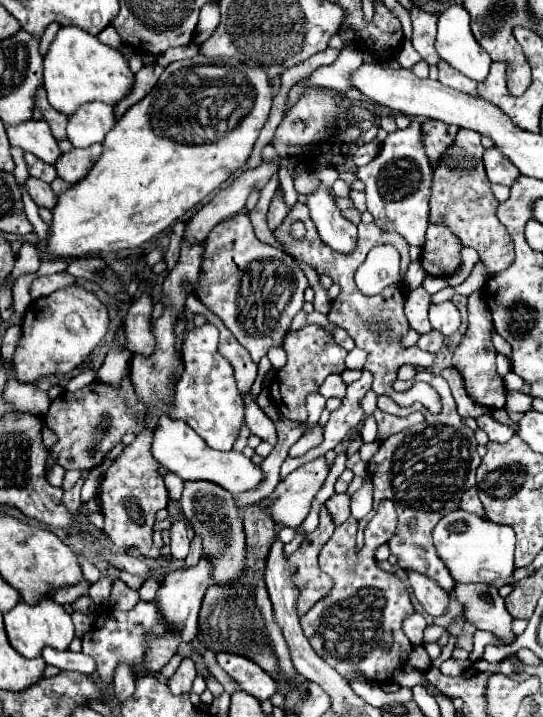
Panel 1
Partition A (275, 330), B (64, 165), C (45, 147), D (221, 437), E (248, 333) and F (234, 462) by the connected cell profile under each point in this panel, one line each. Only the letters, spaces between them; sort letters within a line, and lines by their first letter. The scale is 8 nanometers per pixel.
A E
B
C
D
F

